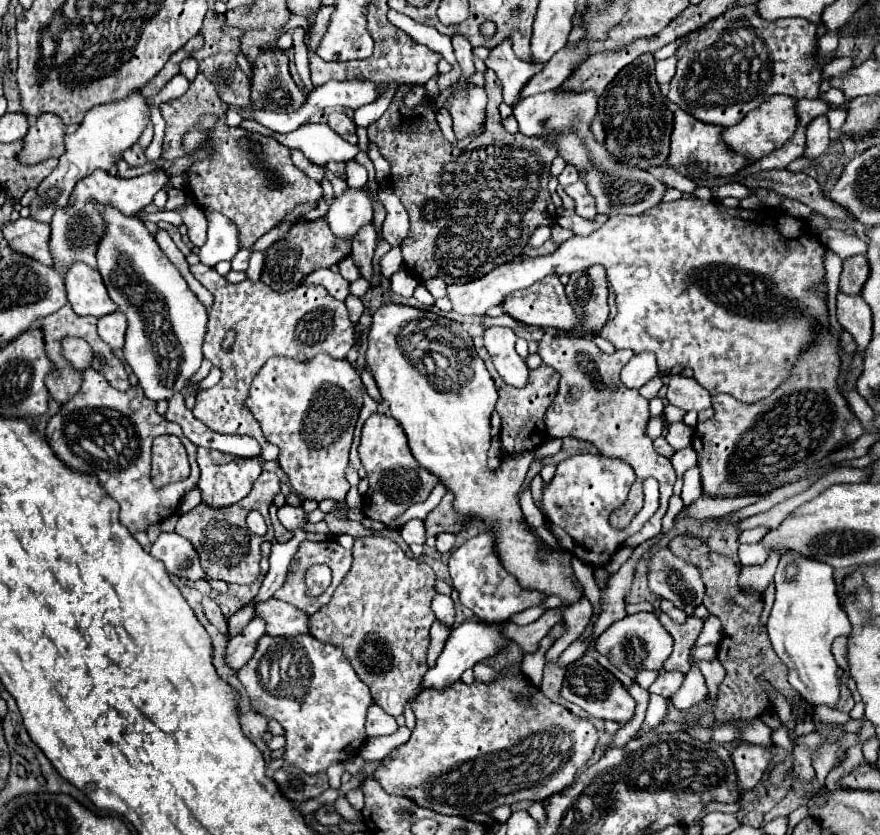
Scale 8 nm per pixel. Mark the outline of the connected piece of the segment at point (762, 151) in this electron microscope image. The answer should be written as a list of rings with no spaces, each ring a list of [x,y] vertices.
[[[775,94],[771,98],[767,98],[767,102],[763,102],[759,108],[751,110],[751,114],[747,114],[747,118],[743,118],[743,122],[723,128],[721,132],[721,140],[735,152],[745,156],[749,162],[757,162],[763,156],[779,150],[795,132],[799,126],[799,114],[797,114],[797,100],[795,98],[783,98],[783,94]]]

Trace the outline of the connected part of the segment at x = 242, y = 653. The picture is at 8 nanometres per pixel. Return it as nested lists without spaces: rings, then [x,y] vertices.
[[[251,620],[243,632],[233,636],[227,646],[227,664],[235,670],[239,670],[243,664],[251,660],[251,654],[255,652],[255,646],[259,644],[259,638],[267,634],[267,622],[263,620]]]

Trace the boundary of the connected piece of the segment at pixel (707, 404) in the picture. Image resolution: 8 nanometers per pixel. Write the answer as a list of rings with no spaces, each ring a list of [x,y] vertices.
[[[675,374],[667,384],[667,400],[669,404],[683,408],[683,410],[707,410],[711,408],[711,394],[695,382],[695,378],[685,378]]]

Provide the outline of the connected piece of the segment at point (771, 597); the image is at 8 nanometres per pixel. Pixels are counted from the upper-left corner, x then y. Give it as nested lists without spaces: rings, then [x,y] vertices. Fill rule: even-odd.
[[[774,581],[769,583],[767,590],[763,593],[764,608],[761,614],[761,623],[766,625],[771,608],[775,600],[775,584]]]

